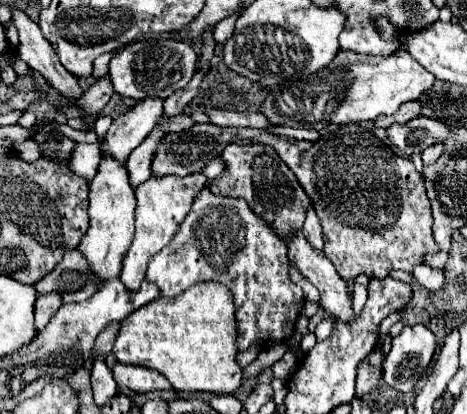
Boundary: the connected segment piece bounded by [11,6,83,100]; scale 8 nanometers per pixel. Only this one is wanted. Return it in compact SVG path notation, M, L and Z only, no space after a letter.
M11 6L11 14L13 14L11 22L19 30L19 46L17 46L19 58L27 62L29 68L37 70L53 88L77 100L83 94L83 90L77 78L69 74L57 60L57 54L53 52L53 46L45 40L41 28L15 6Z

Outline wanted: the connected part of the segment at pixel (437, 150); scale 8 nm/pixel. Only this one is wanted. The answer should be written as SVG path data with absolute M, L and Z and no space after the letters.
M435 144L435 146L427 148L427 150L421 154L421 160L423 160L425 166L429 166L429 164L435 164L441 154L443 154L443 144Z

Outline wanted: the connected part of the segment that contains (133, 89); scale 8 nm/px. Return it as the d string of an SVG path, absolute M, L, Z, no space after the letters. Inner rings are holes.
M153 36L153 38L139 38L133 44L117 50L109 62L109 78L115 92L123 98L145 100L145 98L161 98L165 100L175 90L185 88L195 70L197 70L197 54L195 50L177 40L177 36Z

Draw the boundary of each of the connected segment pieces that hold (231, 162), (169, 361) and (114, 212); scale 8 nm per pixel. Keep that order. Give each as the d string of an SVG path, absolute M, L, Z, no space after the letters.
M227 144L221 158L225 160L225 172L209 182L209 190L219 196L243 198L255 216L263 218L269 228L277 228L281 236L289 236L291 228L299 228L305 222L305 212L311 200L299 186L295 174L277 156L275 148L269 144Z
M207 282L207 284L195 284L175 298L157 298L135 310L133 314L129 314L125 320L119 322L119 332L111 354L121 364L137 364L157 370L171 382L173 390L177 392L233 394L239 390L243 376L243 370L235 362L237 354L235 338L237 338L237 328L235 328L235 306L231 292L219 282Z
M101 158L99 170L89 184L91 226L89 226L87 234L81 238L81 244L77 248L85 256L89 270L93 272L93 276L97 278L99 284L103 284L111 278L117 278L121 272L123 258L133 242L133 232L135 232L133 208L135 208L135 192L129 186L125 166L117 164L117 160Z

